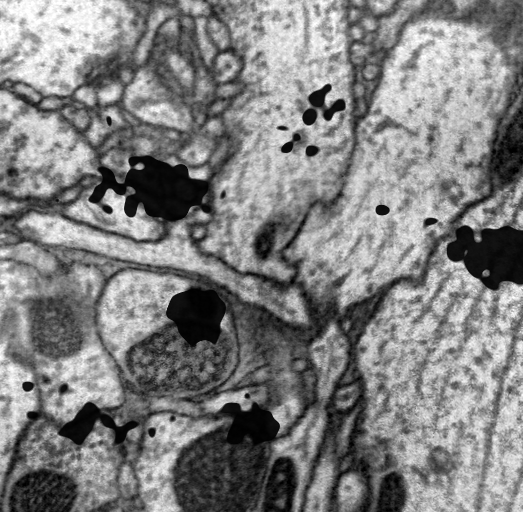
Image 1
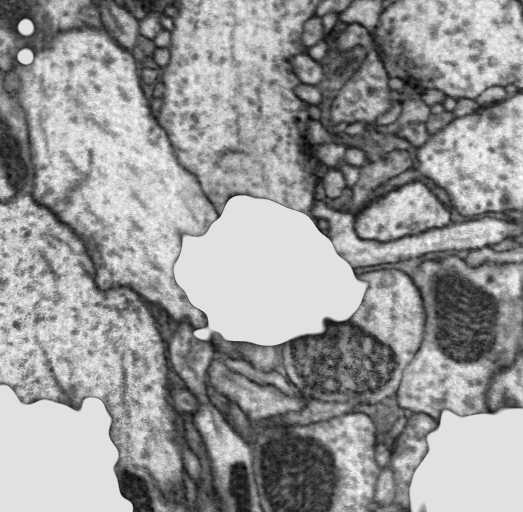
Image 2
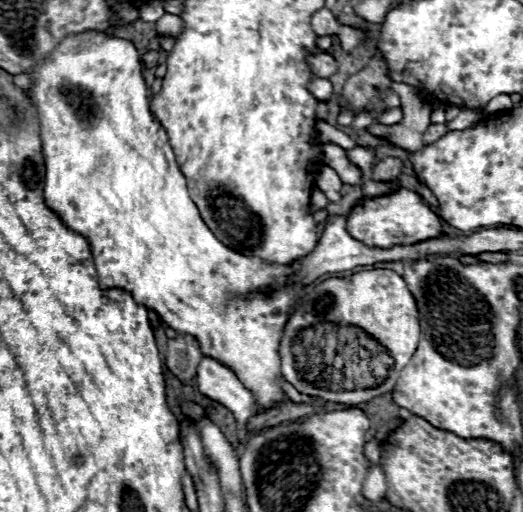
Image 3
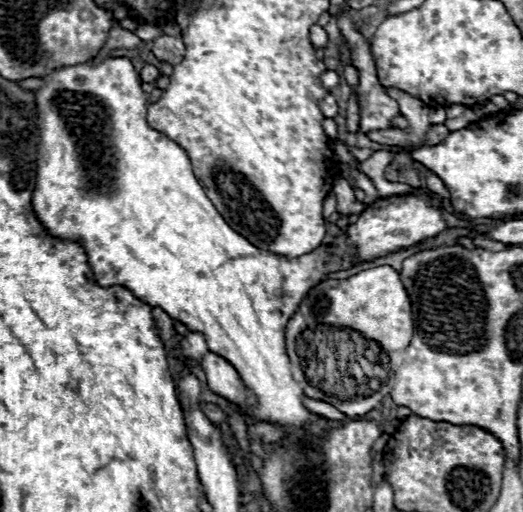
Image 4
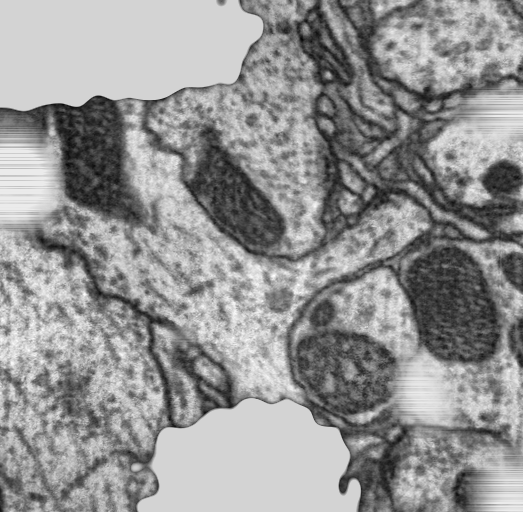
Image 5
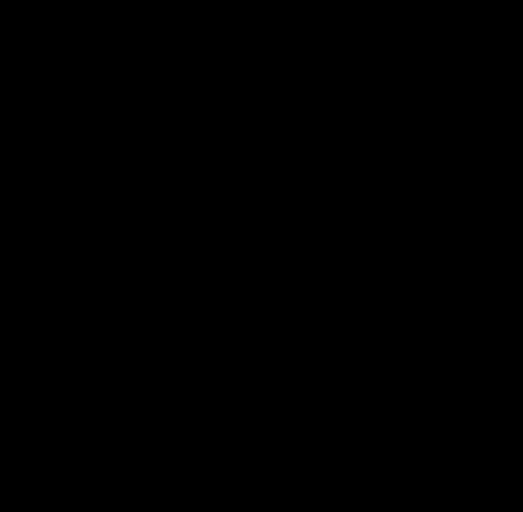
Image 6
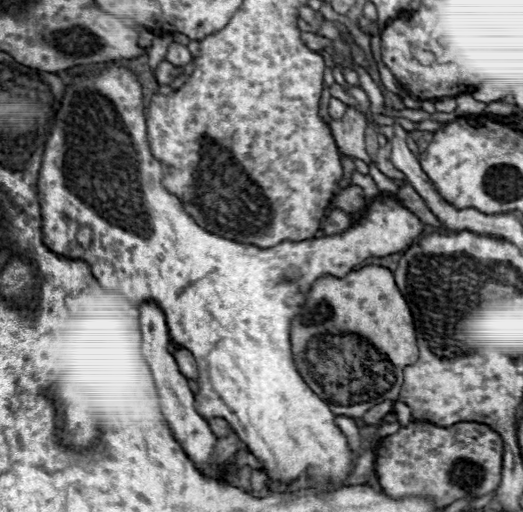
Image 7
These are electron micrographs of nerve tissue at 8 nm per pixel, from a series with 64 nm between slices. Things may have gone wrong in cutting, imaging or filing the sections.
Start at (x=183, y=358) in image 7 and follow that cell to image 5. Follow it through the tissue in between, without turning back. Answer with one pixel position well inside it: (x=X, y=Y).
(x=212, y=374)

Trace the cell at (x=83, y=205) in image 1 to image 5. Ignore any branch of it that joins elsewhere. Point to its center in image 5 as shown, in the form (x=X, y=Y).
(x=100, y=184)

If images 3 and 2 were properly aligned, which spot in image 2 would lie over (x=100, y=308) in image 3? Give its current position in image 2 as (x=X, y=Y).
(x=101, y=312)

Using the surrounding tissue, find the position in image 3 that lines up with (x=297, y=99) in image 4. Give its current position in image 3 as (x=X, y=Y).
(x=297, y=83)

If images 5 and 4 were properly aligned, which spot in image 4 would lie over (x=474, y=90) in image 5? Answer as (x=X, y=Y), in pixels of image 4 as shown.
(x=473, y=100)

